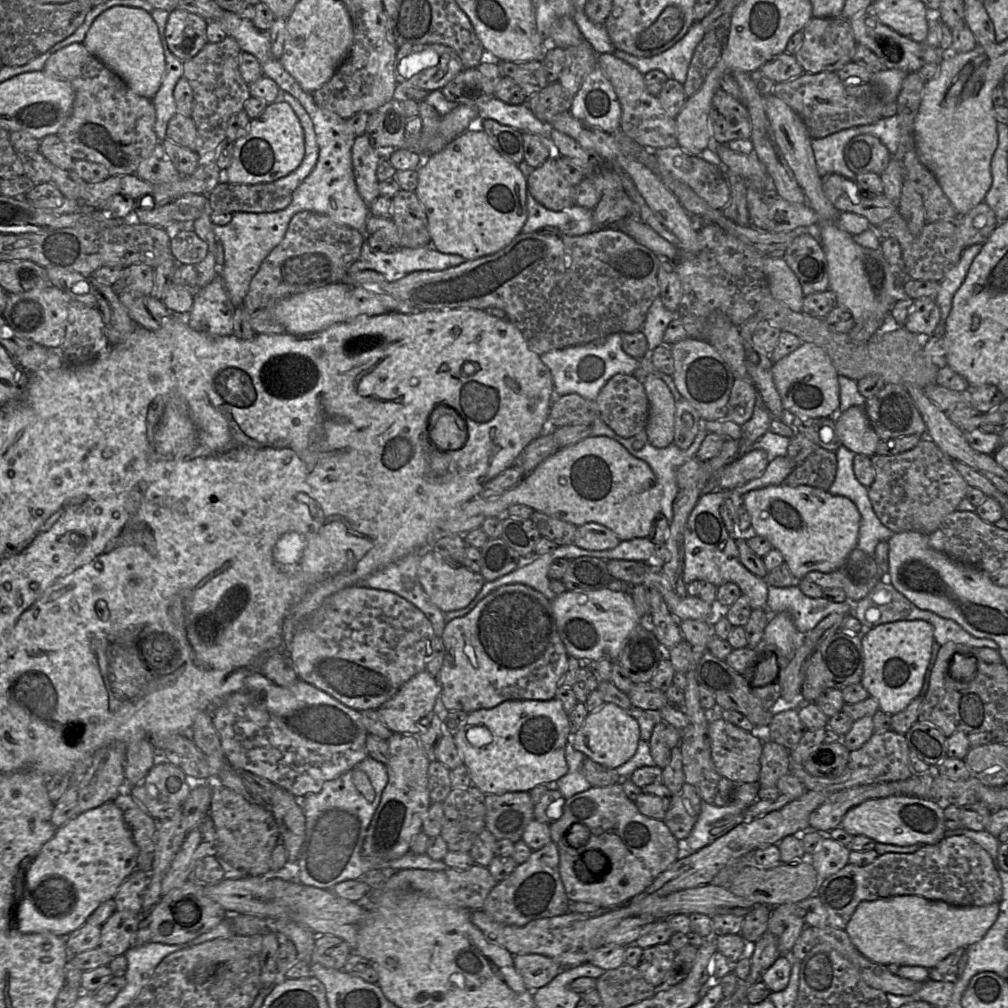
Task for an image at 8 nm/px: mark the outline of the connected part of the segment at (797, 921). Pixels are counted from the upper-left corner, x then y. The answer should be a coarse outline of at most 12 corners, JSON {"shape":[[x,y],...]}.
{"shape":[[798,903],[772,907],[768,931],[790,955],[805,927]]}

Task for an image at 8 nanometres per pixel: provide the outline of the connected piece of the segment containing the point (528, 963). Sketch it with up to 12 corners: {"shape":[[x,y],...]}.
{"shape":[[517,954],[513,961],[530,991],[562,970],[541,954]]}

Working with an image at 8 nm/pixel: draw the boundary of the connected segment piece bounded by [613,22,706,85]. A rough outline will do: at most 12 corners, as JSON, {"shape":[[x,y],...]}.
{"shape":[[694,22],[678,42],[641,58],[613,54],[643,75],[660,70],[683,85],[694,51],[705,34]]}

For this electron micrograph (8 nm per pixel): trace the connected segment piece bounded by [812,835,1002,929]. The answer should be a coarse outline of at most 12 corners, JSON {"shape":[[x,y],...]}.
{"shape":[[962,835],[848,863],[819,896],[829,926],[858,904],[917,895],[955,906],[1002,898],[990,854]]}

